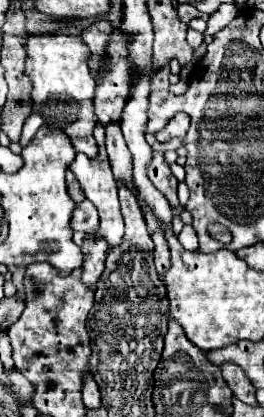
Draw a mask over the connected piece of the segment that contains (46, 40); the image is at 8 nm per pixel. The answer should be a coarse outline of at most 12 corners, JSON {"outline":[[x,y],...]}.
{"outline":[[28,37],[32,115],[20,145],[46,123],[98,154],[96,81],[80,37]]}

